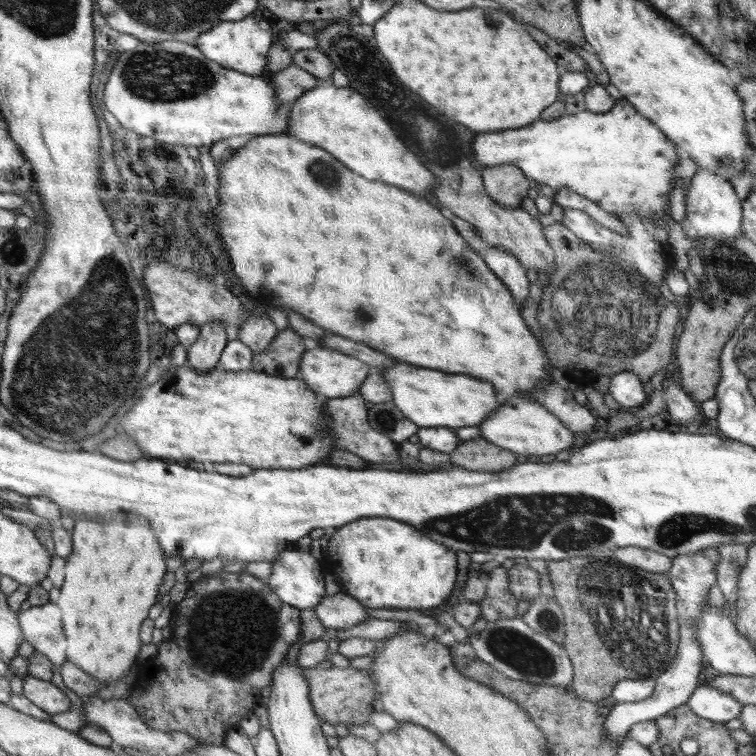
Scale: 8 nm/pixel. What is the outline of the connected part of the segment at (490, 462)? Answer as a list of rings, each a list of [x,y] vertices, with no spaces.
[[[480,436],[474,440],[462,441],[449,453],[449,461],[455,467],[471,471],[499,472],[520,464],[516,454]]]

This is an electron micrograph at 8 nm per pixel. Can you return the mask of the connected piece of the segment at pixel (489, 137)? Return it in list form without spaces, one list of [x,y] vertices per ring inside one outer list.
[[[626,98],[618,99],[609,112],[596,113],[584,110],[579,114],[565,115],[559,119],[538,120],[514,130],[480,133],[472,142],[475,158],[482,166],[512,164],[529,181],[546,184],[555,191],[558,188],[576,190],[582,198],[598,204],[606,212],[620,216],[638,212],[638,216],[650,222],[662,222],[662,214],[669,212],[670,194],[676,188],[676,145],[648,118],[641,116]]]

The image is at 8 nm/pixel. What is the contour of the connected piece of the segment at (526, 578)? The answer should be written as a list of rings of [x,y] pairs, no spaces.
[[[516,562],[507,571],[509,590],[519,601],[530,601],[541,595],[540,573],[528,565],[527,562]]]

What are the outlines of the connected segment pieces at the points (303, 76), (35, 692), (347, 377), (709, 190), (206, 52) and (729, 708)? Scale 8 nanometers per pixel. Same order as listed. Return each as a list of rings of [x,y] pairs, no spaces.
[[[292,63],[288,68],[276,72],[270,82],[276,89],[277,102],[283,106],[296,101],[319,81],[314,75]]]
[[[28,676],[24,678],[23,694],[48,714],[58,714],[71,706],[67,691],[56,681]]]
[[[314,345],[302,354],[300,366],[298,366],[299,378],[304,379],[314,392],[327,398],[342,398],[354,395],[358,388],[362,386],[362,382],[365,382],[366,376],[373,371],[373,367],[358,358],[328,347]]]
[[[699,170],[694,174],[691,180],[691,184],[686,196],[686,211],[685,217],[680,225],[684,227],[686,235],[690,238],[703,237],[705,240],[731,240],[732,238],[738,238],[742,236],[742,205],[740,198],[734,190],[733,184],[728,182],[722,176],[716,176],[712,174],[710,170]]]
[[[253,13],[238,21],[219,22],[203,33],[194,43],[202,54],[211,61],[239,73],[258,77],[268,64],[268,50],[275,44],[275,22],[260,18]]]
[[[708,684],[698,686],[686,704],[700,718],[722,724],[737,718],[744,706],[737,698]]]

